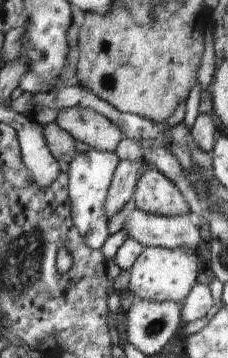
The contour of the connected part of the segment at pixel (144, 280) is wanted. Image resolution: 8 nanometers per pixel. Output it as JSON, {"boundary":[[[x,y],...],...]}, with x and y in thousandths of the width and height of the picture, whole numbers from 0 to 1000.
{"boundary":[[[632,690],[561,757],[561,804],[592,832],[649,841],[759,841],[794,849],[855,791],[882,782],[877,721],[838,696]]]}

